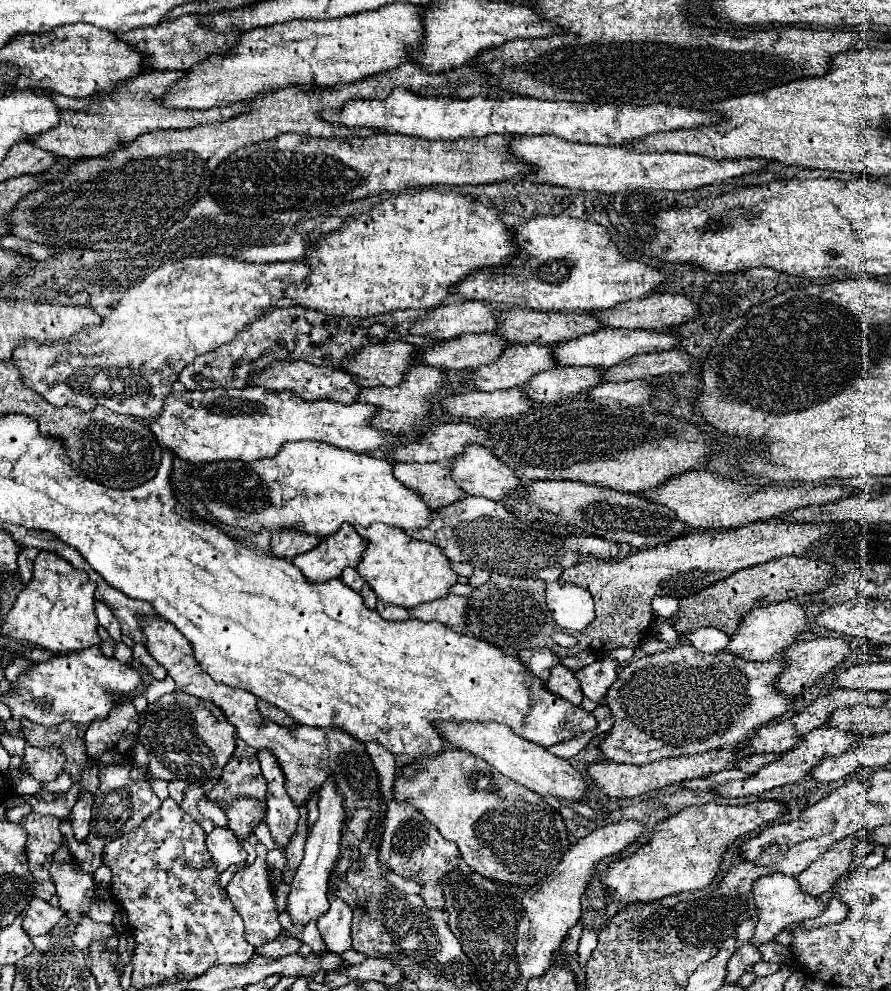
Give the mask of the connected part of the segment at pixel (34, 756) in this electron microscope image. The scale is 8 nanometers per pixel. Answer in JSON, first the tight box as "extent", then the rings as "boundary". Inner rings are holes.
{"extent":[18,744,64,782],"boundary":[[[28,744],[22,764],[18,766],[18,772],[20,776],[28,774],[38,782],[50,782],[50,780],[56,780],[56,776],[62,770],[62,764],[64,764],[64,756],[58,750],[52,750],[52,748],[38,750]]]}

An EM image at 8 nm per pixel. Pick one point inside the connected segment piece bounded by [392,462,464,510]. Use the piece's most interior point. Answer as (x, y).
(432, 481)

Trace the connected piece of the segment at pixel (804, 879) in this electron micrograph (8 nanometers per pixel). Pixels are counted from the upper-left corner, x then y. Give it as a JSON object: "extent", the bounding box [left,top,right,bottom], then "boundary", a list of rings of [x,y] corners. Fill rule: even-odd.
{"extent":[796,838,862,896],"boundary":[[[846,838],[834,844],[828,852],[824,852],[818,860],[814,860],[802,874],[796,876],[800,890],[818,896],[822,892],[828,892],[834,882],[848,872],[848,864],[852,860],[852,850],[856,844],[862,842],[860,838]]]}

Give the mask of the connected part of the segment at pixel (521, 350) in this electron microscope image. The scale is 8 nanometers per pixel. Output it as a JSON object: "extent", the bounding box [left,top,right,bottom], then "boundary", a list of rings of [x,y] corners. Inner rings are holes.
{"extent":[466,344,556,392],"boundary":[[[520,344],[504,350],[496,362],[484,364],[478,370],[472,370],[466,380],[470,388],[494,392],[508,390],[512,386],[524,388],[530,376],[556,366],[552,360],[550,346],[540,344]]]}

